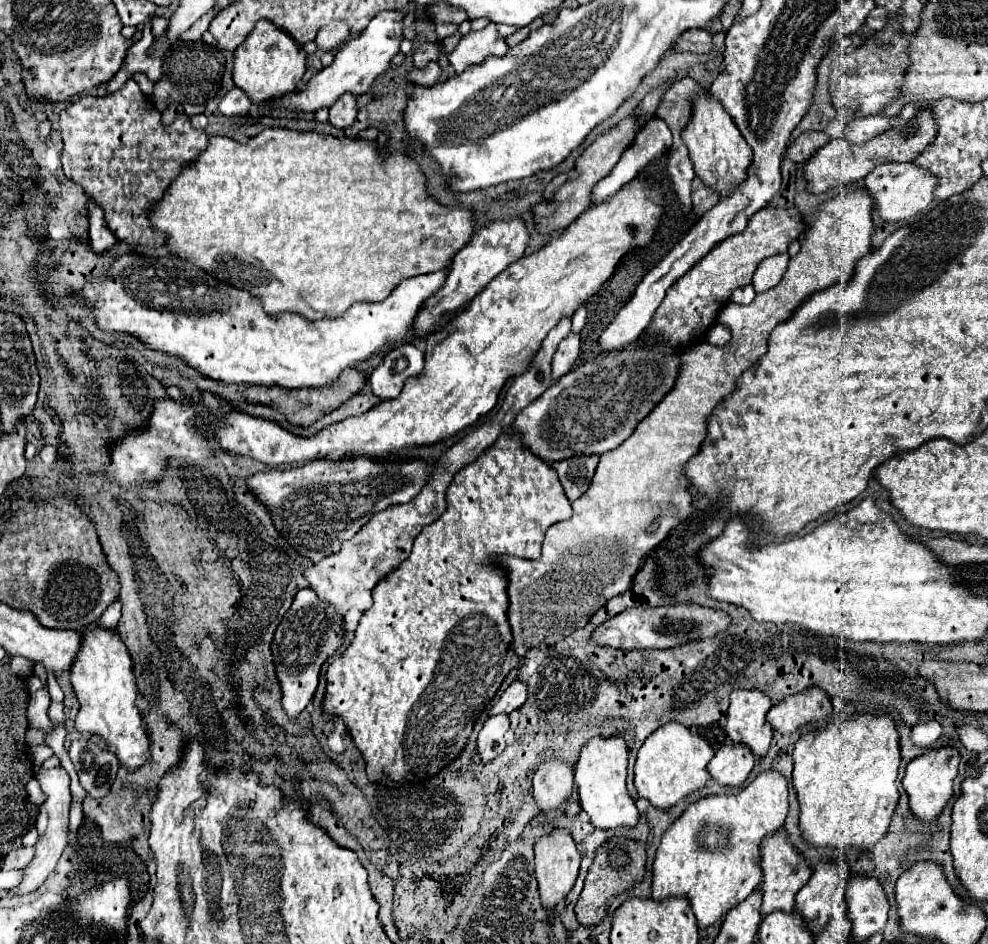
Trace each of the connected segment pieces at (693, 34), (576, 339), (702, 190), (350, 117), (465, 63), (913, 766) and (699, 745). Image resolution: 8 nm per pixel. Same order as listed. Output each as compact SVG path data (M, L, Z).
M690 30L688 34L682 34L682 38L678 38L674 50L692 50L696 54L708 54L714 50L712 36L706 30Z
M570 334L562 344L559 344L552 360L552 382L556 382L562 374L572 370L580 354L580 336Z
M694 178L694 182L692 182L692 204L694 204L696 216L702 216L718 204L718 194L714 194L714 190L702 186L702 182L698 182L698 178Z
M344 94L332 108L328 122L336 128L350 128L356 122L356 98L352 94Z
M496 24L486 26L480 32L468 32L460 38L458 46L452 50L450 64L456 74L462 74L468 66L482 64L488 56L504 56L508 52L508 44L498 36Z
M954 746L926 750L924 754L910 760L910 764L906 766L906 776L904 776L902 784L904 784L904 790L908 792L910 810L914 812L916 818L930 820L942 812L942 808L946 806L946 802L952 796L952 782L958 774L958 762L960 762L960 752Z
M668 722L654 730L638 750L634 764L634 786L642 798L650 800L652 806L672 808L680 798L706 786L710 780L706 764L712 756L714 750L696 730L686 728L680 722Z

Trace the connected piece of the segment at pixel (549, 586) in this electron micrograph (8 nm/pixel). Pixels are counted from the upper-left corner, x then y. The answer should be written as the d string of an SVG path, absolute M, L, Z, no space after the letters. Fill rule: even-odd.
M864 190L836 196L826 204L822 204L822 208L816 214L806 216L806 226L808 230L804 232L802 248L788 262L788 270L778 286L774 286L768 292L756 294L754 302L746 306L728 302L718 312L718 322L732 330L730 342L726 342L724 346L698 344L696 350L684 352L682 354L684 364L678 376L678 386L670 390L670 394L656 406L650 418L644 418L638 424L638 430L630 436L630 440L618 446L618 450L610 450L610 454L600 456L588 492L582 498L574 500L574 516L566 522L550 526L545 533L540 558L524 560L514 556L500 556L500 564L508 570L508 582L510 582L508 620L514 634L514 648L520 656L524 656L526 650L530 648L554 646L562 638L570 636L578 626L588 624L588 620L596 614L596 610L600 610L610 598L628 592L648 552L660 546L660 542L664 542L680 522L684 522L694 514L694 498L688 492L690 482L686 482L684 468L688 460L696 456L702 448L702 442L708 434L708 416L728 394L734 392L738 376L750 366L754 366L766 354L768 336L778 324L786 322L794 314L794 310L800 308L818 290L826 290L830 286L846 284L852 280L856 260L860 260L872 250L870 244L874 234L872 198ZM656 520L662 528L658 528L654 534L646 534L650 524Z

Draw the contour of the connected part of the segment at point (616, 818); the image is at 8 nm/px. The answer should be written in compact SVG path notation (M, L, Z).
M614 734L608 738L596 736L588 740L580 750L580 758L574 766L574 782L578 786L580 806L596 828L614 830L618 826L638 824L638 808L626 790L626 766L628 746L624 734Z

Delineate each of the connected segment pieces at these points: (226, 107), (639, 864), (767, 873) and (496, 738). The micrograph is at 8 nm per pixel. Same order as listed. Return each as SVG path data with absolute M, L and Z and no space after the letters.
M234 88L230 90L230 94L226 94L226 98L222 98L220 112L228 118L236 118L238 114L242 114L242 110L250 110L250 106L250 98L240 88Z
M612 836L608 838L594 856L594 862L588 870L588 876L584 880L584 888L582 894L574 906L578 920L584 926L596 926L598 922L602 922L602 918L606 916L608 906L612 904L614 896L618 896L620 892L636 886L638 882L642 882L644 876L644 864L646 864L646 850L642 842L630 840L626 836Z
M778 828L774 834L768 834L762 842L762 870L764 870L764 880L762 880L762 892L764 892L764 904L762 904L762 916L774 912L774 910L794 910L794 898L798 890L808 882L812 876L812 868L808 866L806 858L796 850L796 846L790 842L786 836L784 828Z
M496 714L490 716L484 724L484 728L478 734L478 754L482 762L494 760L500 752L506 748L504 734L510 730L510 716L508 714Z

